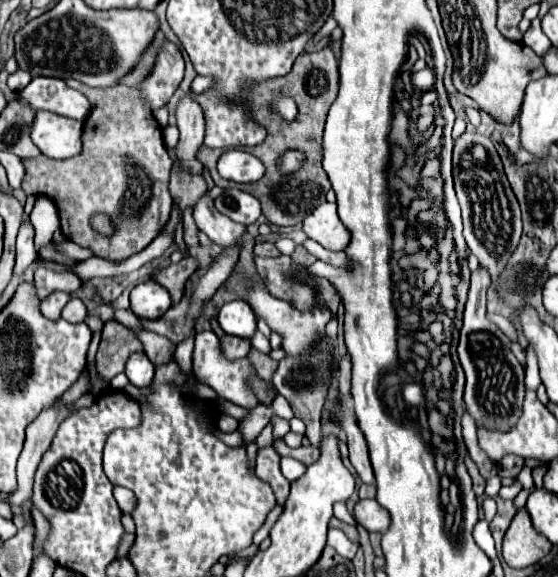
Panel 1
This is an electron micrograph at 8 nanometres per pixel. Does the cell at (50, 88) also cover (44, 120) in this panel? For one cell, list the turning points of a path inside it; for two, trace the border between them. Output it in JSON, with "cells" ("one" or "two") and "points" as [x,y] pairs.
{"cells":"two","points":[[36,110],[50,109],[53,113],[58,113],[59,115],[64,115],[65,117],[70,117],[71,119],[76,119],[84,122]]}

